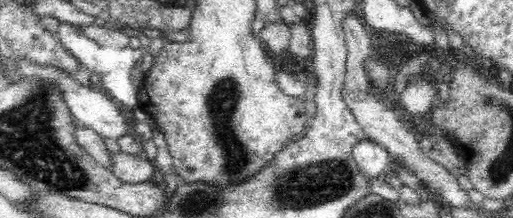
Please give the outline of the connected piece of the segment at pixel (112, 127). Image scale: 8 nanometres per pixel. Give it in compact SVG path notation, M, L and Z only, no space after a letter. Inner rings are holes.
M43 69L40 72L41 78L56 78L58 84L64 92L66 101L70 106L71 112L74 114L77 122L83 127L88 127L89 129L95 131L99 136L103 138L109 138L111 141L119 140L125 135L129 135L133 131L134 120L130 114L130 111L122 107L117 103L109 94L106 95L105 92L95 92L91 88L85 88L77 83L73 82L73 79L57 73L55 69Z

